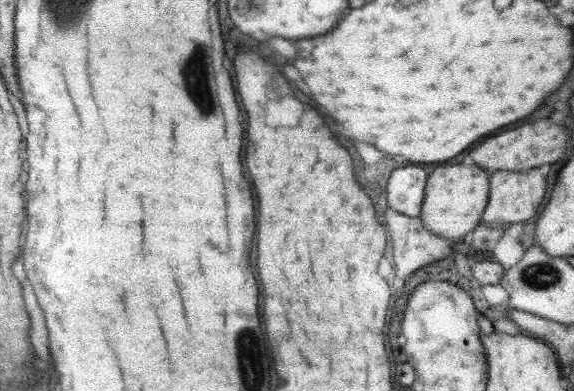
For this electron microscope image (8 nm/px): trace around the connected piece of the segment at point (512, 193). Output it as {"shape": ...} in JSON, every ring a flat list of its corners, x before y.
{"shape":[[535,168,529,172,499,172,490,173,490,191,487,206,482,214,482,223,491,228,507,228,517,222,525,222,533,218,537,207,547,192,545,176]]}

